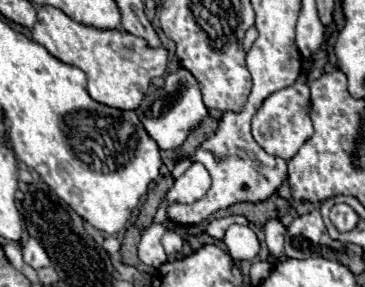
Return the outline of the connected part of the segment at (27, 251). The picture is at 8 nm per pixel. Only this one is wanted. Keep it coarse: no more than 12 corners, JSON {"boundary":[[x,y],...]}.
{"boundary":[[36,238],[22,246],[24,262],[34,270],[52,264]]}

